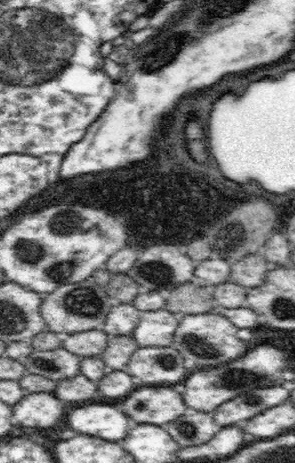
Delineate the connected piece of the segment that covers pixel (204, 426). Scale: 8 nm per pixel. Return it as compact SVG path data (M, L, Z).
M188 411L183 416L161 425L183 447L204 444L221 430L221 426L217 426L217 422L213 420L213 414L205 411L197 411L195 414L191 412L195 411Z

